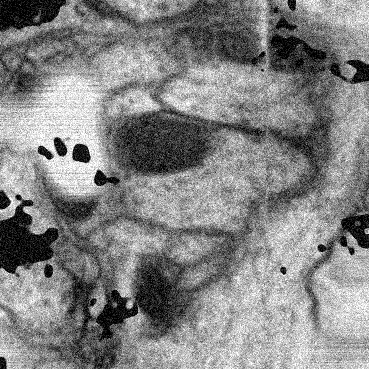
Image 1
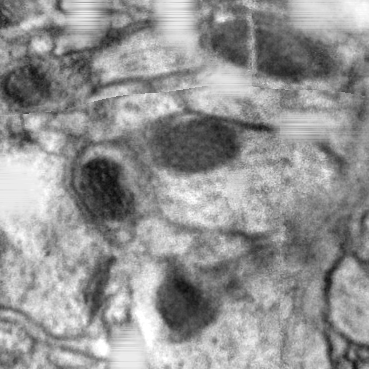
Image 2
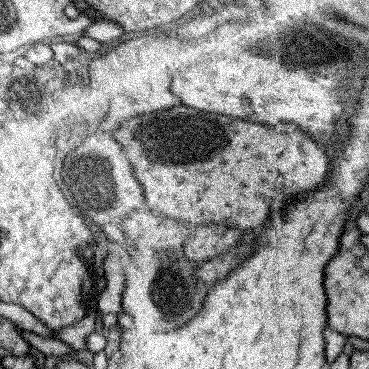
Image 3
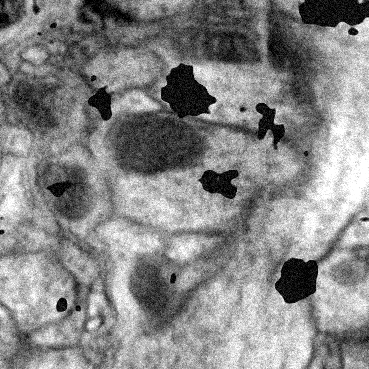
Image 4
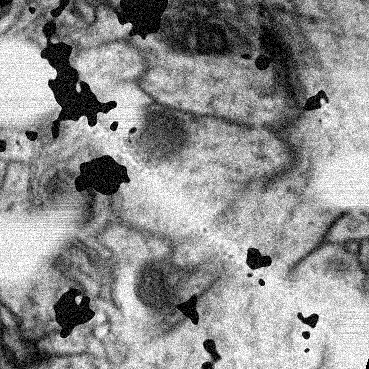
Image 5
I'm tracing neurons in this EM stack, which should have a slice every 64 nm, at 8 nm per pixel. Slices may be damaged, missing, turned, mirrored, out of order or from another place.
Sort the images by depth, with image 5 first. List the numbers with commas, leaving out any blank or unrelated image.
5, 4, 1, 3, 2

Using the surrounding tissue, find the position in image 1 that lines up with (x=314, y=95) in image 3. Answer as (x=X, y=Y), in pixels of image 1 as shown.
(x=304, y=101)

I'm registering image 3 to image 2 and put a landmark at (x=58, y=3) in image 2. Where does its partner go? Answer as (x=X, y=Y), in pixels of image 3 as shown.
(x=62, y=9)

